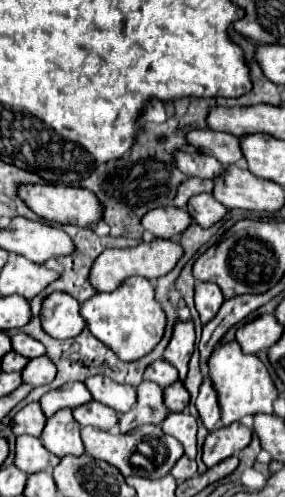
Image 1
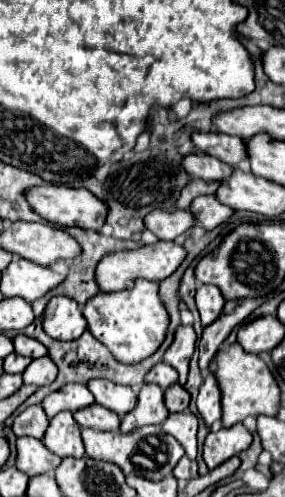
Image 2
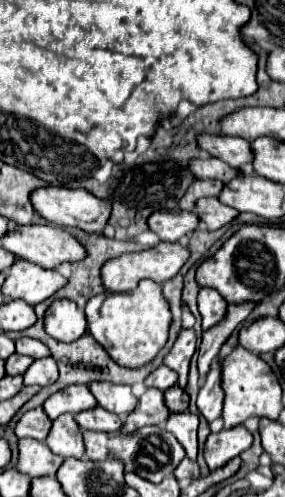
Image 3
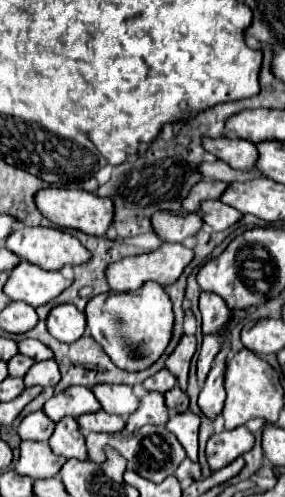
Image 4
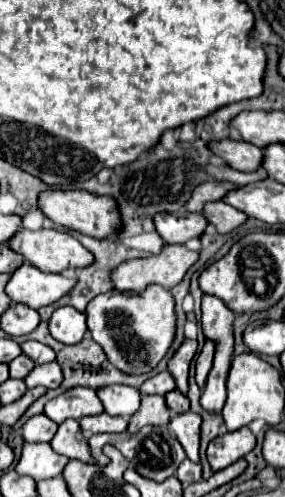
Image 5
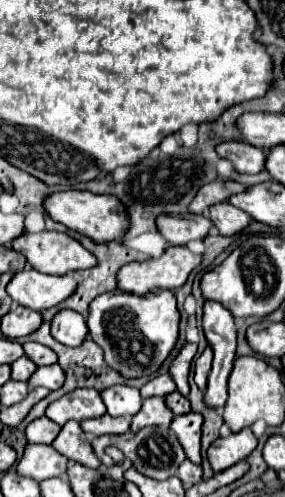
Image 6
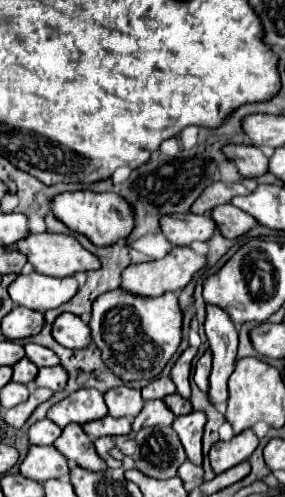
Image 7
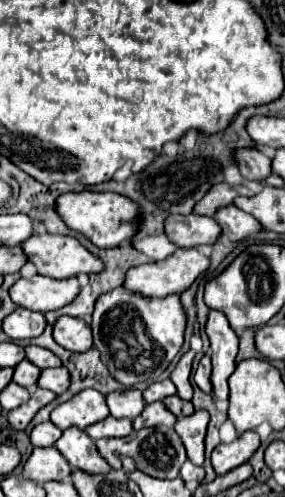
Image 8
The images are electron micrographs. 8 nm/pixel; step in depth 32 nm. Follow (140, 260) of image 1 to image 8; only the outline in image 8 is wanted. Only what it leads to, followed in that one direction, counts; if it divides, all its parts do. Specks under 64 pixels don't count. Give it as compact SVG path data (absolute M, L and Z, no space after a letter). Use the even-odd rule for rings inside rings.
M178 248L174 254L170 254L168 258L164 260L158 260L158 262L148 262L148 264L140 264L140 266L134 266L126 272L126 278L124 278L124 288L130 288L132 292L136 294L142 294L142 296L168 296L168 294L180 294L184 292L202 272L206 272L210 260L196 252L194 248Z

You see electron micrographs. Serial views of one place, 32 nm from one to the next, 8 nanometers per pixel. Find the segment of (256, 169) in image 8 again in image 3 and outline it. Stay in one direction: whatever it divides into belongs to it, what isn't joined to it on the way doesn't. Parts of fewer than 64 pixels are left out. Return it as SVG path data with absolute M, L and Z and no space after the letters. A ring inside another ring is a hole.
M198 134L196 136L198 148L210 152L212 156L224 160L232 168L240 168L246 162L252 162L252 152L250 152L250 142L244 138L236 136L226 136L226 134Z

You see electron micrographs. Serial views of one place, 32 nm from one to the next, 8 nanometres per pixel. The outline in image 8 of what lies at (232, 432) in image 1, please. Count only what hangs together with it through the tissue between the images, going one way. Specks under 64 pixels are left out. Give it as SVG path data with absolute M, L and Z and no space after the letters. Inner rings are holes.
M252 430L240 434L230 444L218 444L212 450L212 466L214 466L216 474L226 474L228 470L248 462L258 446L260 446L260 438Z

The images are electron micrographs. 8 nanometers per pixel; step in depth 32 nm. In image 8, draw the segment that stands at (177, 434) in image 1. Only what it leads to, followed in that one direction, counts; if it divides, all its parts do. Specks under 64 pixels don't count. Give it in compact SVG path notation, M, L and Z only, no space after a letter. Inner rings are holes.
M200 410L190 416L180 416L174 424L176 434L180 436L182 444L186 446L188 460L194 462L196 466L202 466L204 462L204 434L208 426L208 412Z

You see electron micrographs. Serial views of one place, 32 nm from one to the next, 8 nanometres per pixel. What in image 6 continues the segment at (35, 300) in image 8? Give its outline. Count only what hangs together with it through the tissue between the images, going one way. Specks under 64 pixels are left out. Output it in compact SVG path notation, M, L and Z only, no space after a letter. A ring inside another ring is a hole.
M30 268L16 272L6 286L6 292L16 304L32 310L44 310L68 298L76 290L76 284L78 282L70 276L52 276Z

